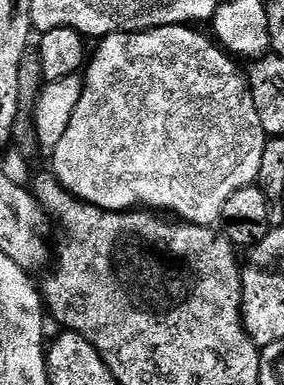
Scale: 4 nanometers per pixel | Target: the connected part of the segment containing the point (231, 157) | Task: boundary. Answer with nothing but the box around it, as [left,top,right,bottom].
[52,25,268,226]

